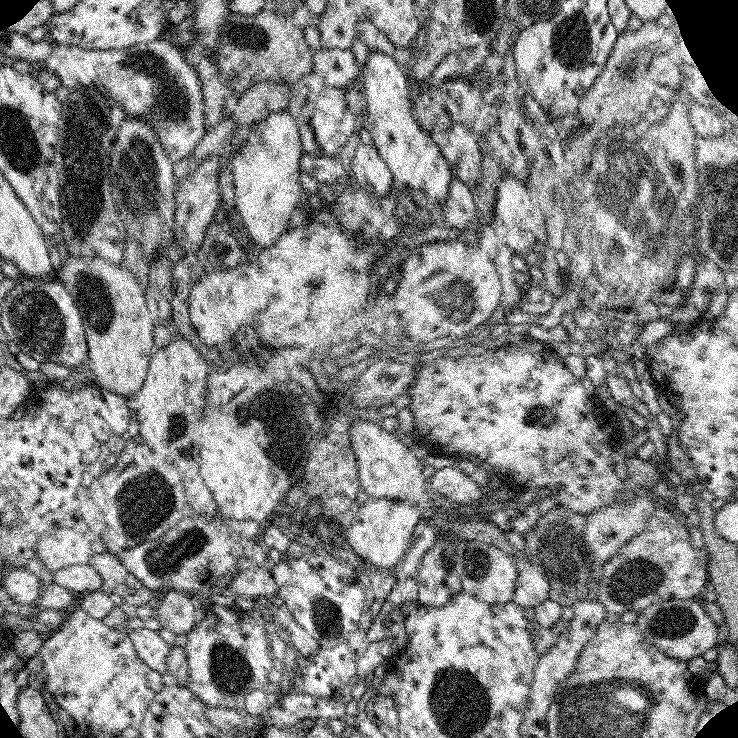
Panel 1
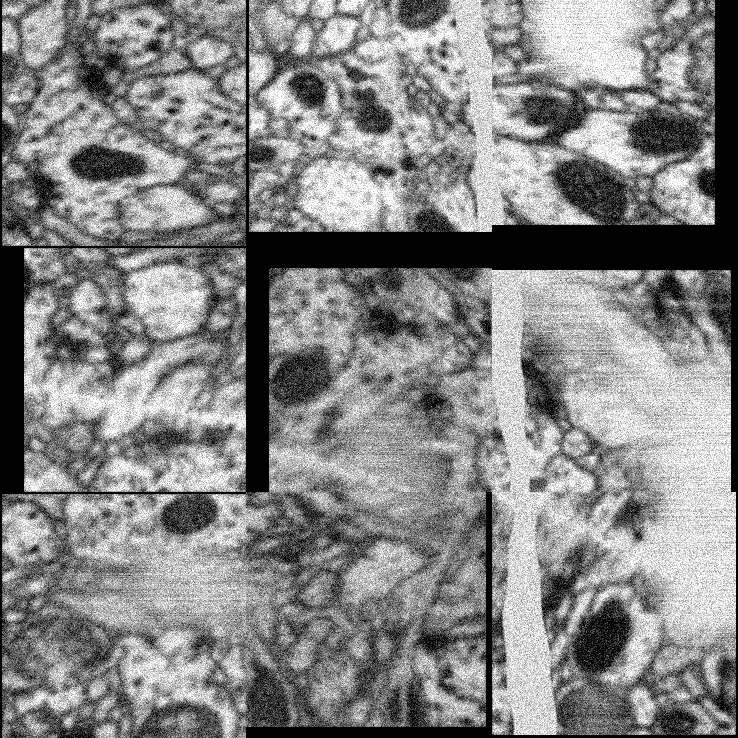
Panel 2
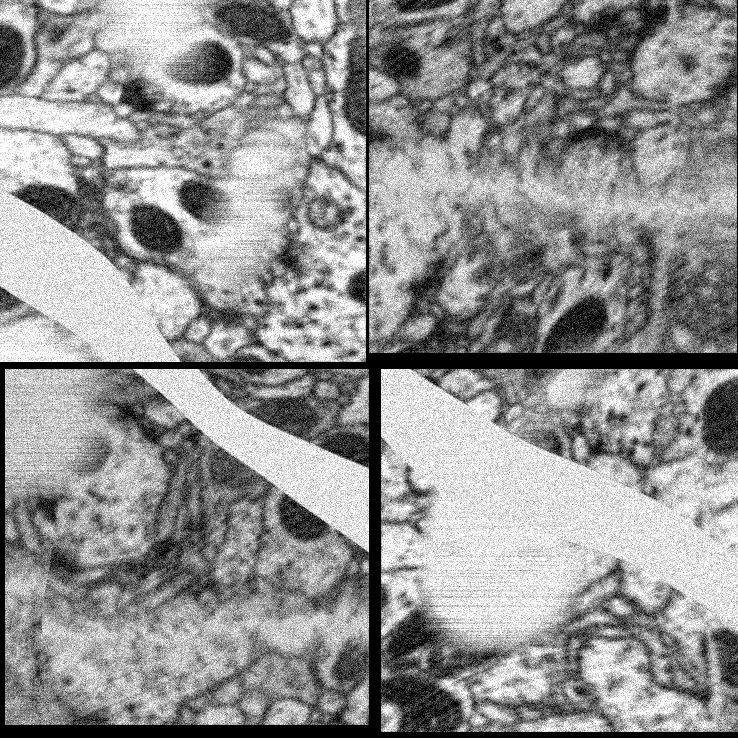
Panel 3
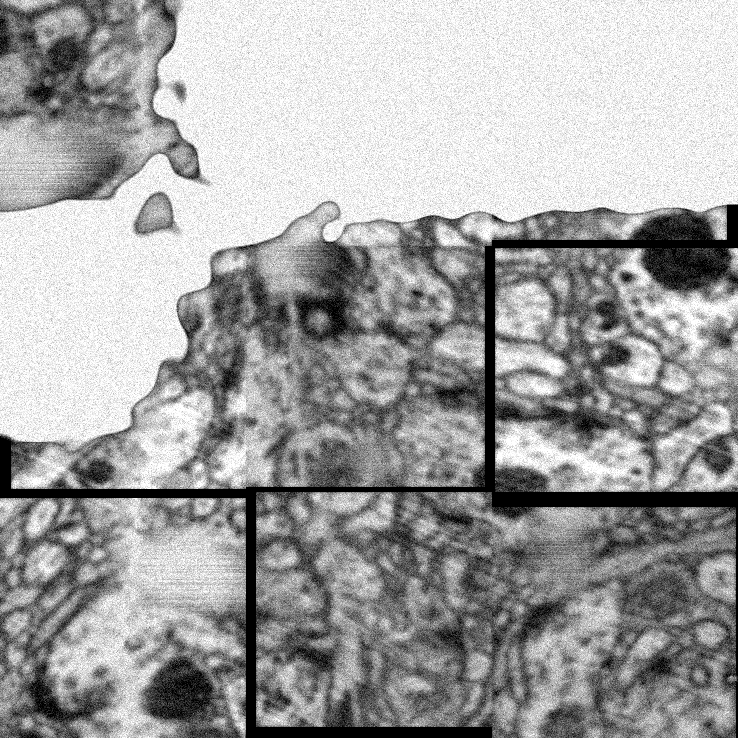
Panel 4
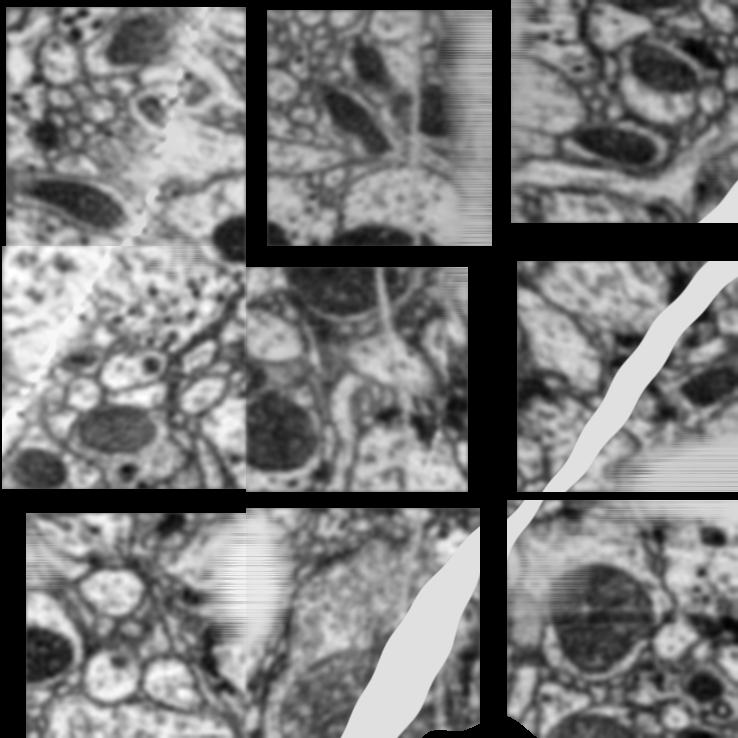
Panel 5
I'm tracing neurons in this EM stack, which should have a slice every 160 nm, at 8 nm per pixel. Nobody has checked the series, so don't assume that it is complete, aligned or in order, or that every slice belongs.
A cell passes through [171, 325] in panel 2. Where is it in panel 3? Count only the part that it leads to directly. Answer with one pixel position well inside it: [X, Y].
[163, 301]

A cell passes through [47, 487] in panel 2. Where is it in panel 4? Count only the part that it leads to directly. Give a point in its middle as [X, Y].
[673, 451]

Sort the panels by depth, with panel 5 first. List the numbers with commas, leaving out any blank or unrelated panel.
5, 3, 1, 4, 2

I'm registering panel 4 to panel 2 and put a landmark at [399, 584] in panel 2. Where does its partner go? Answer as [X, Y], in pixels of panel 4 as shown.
[364, 600]

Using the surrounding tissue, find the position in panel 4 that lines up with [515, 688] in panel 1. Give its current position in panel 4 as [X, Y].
[720, 313]

